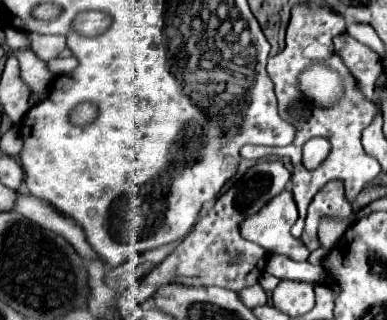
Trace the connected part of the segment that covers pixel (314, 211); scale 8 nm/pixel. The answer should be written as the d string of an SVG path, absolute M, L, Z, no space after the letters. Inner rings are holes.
M340 179L328 181L314 196L308 207L301 241L304 241L304 245L310 251L318 249L320 243L318 243L316 229L320 217L334 215L336 219L346 219L350 213L352 213L352 203L348 203L348 197L344 195L344 183L340 183Z

